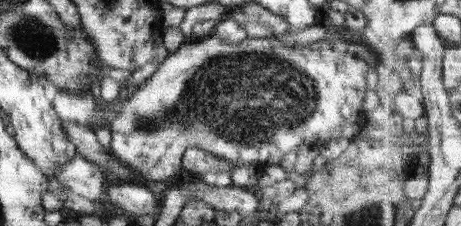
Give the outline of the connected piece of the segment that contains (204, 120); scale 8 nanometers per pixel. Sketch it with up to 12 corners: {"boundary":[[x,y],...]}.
{"boundary":[[215,35],[98,108],[144,181],[187,147],[263,170],[362,132],[375,53]]}

